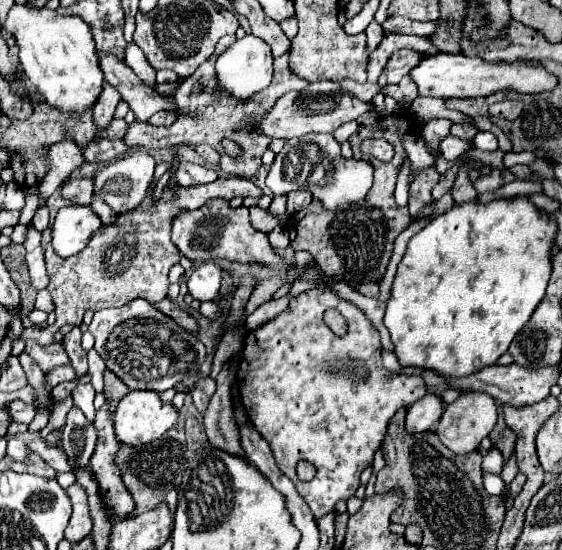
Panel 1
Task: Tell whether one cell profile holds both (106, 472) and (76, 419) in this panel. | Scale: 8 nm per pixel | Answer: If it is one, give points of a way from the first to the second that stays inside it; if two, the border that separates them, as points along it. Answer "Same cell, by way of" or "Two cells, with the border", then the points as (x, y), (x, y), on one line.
Two cells, with the border (88, 467), (88, 464), (90, 463), (90, 458), (93, 456), (93, 453), (95, 452), (95, 447), (98, 439), (97, 430), (94, 422)

